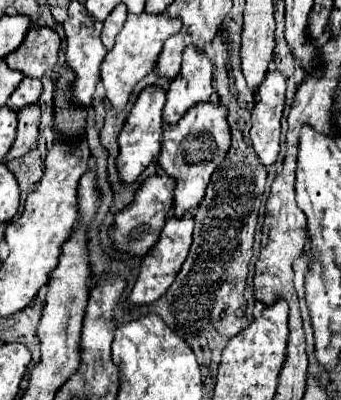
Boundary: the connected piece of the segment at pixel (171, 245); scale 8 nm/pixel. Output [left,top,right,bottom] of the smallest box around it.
[128,212,194,308]

